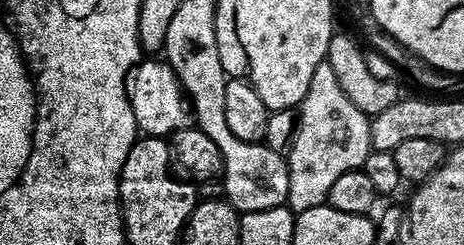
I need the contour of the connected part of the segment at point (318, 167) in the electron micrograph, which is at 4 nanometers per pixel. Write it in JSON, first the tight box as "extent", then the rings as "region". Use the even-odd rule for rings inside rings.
{"extent":[285,62,371,213],"region":[[[327,62],[317,65],[313,81],[309,81],[309,93],[297,108],[295,136],[285,155],[289,169],[286,206],[296,213],[324,206],[333,181],[341,173],[360,170],[371,151],[371,119],[345,97],[345,89],[341,89]]]}

